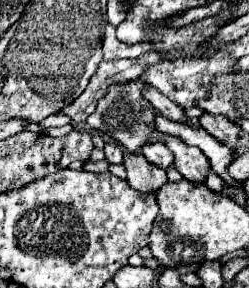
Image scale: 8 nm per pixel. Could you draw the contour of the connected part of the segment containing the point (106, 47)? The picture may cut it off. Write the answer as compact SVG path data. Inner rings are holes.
M107 24L103 38L103 60L110 61L123 58L137 58L139 55L153 50L153 43L138 43L127 45L120 42L116 37L116 27Z

